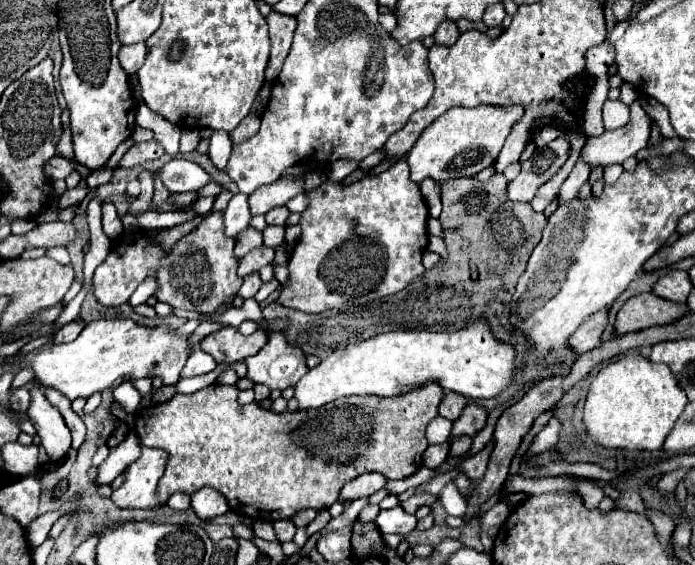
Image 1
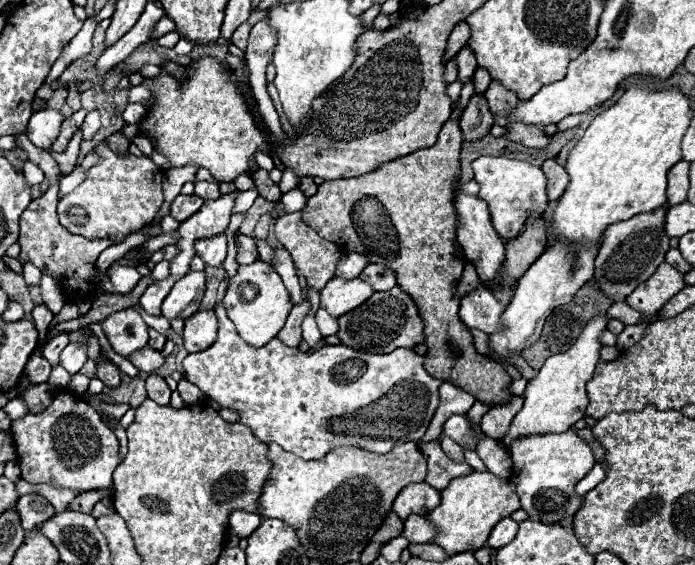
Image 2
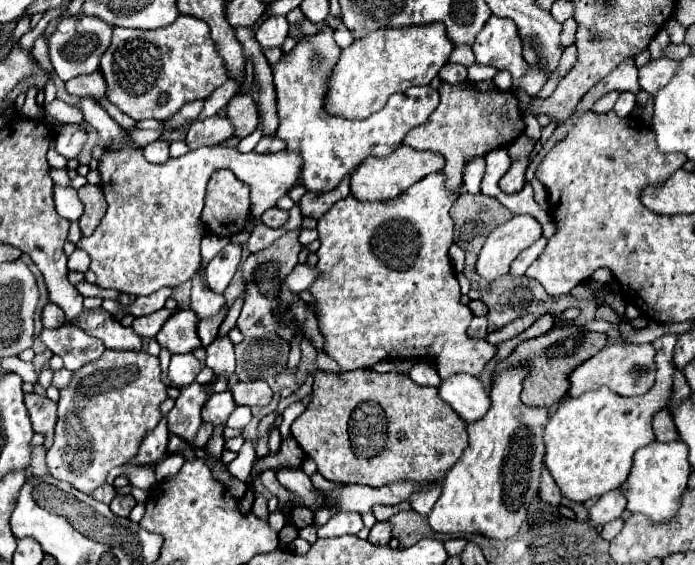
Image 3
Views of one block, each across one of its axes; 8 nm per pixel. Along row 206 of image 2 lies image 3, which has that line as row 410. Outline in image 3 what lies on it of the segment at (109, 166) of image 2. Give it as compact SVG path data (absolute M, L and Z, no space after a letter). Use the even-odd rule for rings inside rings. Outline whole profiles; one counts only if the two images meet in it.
M106 348L98 360L88 362L76 370L70 384L60 390L56 440L46 454L50 474L72 484L72 488L80 488L84 494L92 494L106 482L106 476L112 468L126 464L138 452L144 434L160 422L160 402L166 400L166 390L168 388L160 380L160 360L156 356L150 356L144 350L118 352Z

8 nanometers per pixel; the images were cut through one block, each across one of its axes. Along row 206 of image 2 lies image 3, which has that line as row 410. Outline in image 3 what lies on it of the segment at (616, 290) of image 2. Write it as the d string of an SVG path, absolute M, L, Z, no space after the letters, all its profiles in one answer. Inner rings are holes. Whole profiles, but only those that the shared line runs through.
M662 408L660 412L656 412L656 416L652 418L652 430L658 442L678 440L678 432L676 432L676 426L672 422L672 414L668 408Z

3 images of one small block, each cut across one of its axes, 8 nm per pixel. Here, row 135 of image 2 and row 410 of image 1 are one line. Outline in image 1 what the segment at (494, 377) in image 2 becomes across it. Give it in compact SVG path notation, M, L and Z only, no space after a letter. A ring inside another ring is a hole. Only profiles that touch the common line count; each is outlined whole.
M446 392L442 402L440 402L440 416L448 418L448 420L456 420L464 406L466 406L466 398L464 396L460 396L456 392Z

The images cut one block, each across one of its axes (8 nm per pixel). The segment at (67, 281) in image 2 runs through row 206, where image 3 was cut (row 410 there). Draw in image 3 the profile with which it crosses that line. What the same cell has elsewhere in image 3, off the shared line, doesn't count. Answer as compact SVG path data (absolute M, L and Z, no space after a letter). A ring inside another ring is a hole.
M26 394L24 396L24 404L28 408L30 420L32 420L32 430L38 434L44 434L44 438L48 442L44 442L44 448L48 450L52 446L52 438L54 438L54 424L56 424L56 402L52 402L46 396L38 396L38 394Z

